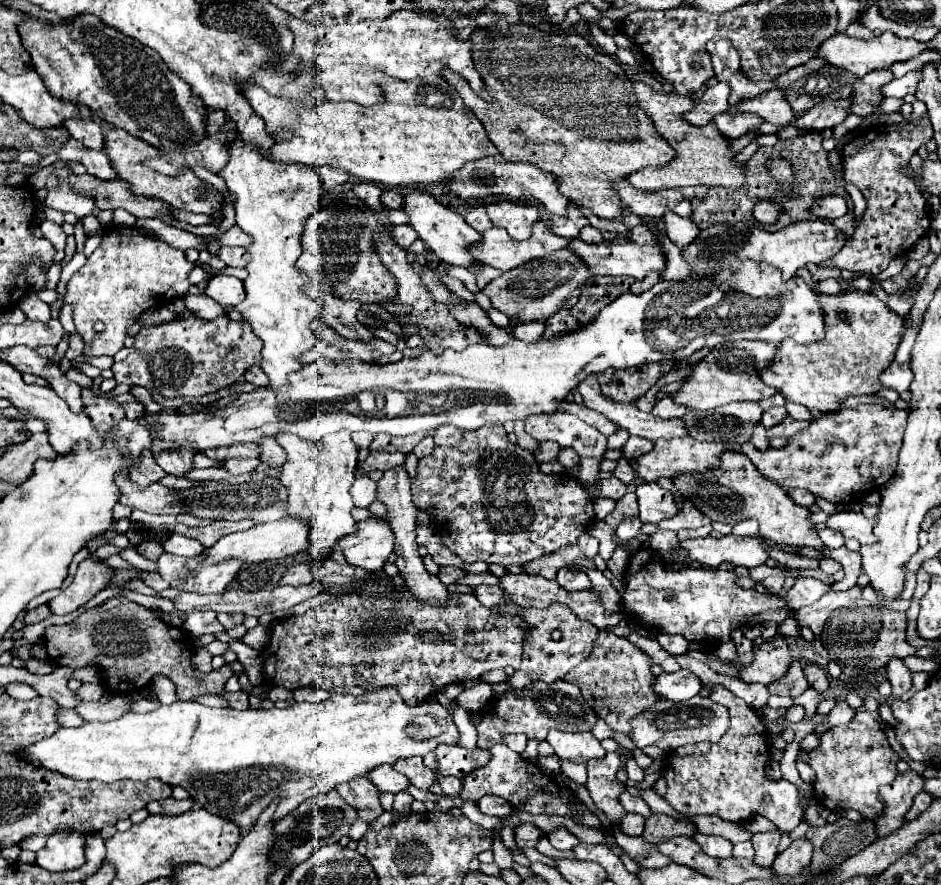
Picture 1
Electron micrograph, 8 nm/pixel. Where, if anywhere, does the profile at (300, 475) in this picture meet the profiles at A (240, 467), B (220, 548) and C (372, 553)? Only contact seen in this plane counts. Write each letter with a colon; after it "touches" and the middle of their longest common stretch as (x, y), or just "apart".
A: apart
B: touches (307, 524)
C: touches (346, 534)

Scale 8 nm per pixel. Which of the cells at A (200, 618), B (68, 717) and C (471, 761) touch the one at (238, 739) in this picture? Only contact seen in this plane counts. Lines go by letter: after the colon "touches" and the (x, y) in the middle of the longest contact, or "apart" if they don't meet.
A: apart
B: touches (74, 727)
C: touches (445, 744)

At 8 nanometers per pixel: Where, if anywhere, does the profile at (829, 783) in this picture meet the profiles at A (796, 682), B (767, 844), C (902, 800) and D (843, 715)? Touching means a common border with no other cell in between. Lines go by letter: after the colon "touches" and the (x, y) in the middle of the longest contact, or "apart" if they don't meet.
A: apart
B: apart
C: touches (881, 799)
D: touches (843, 724)

